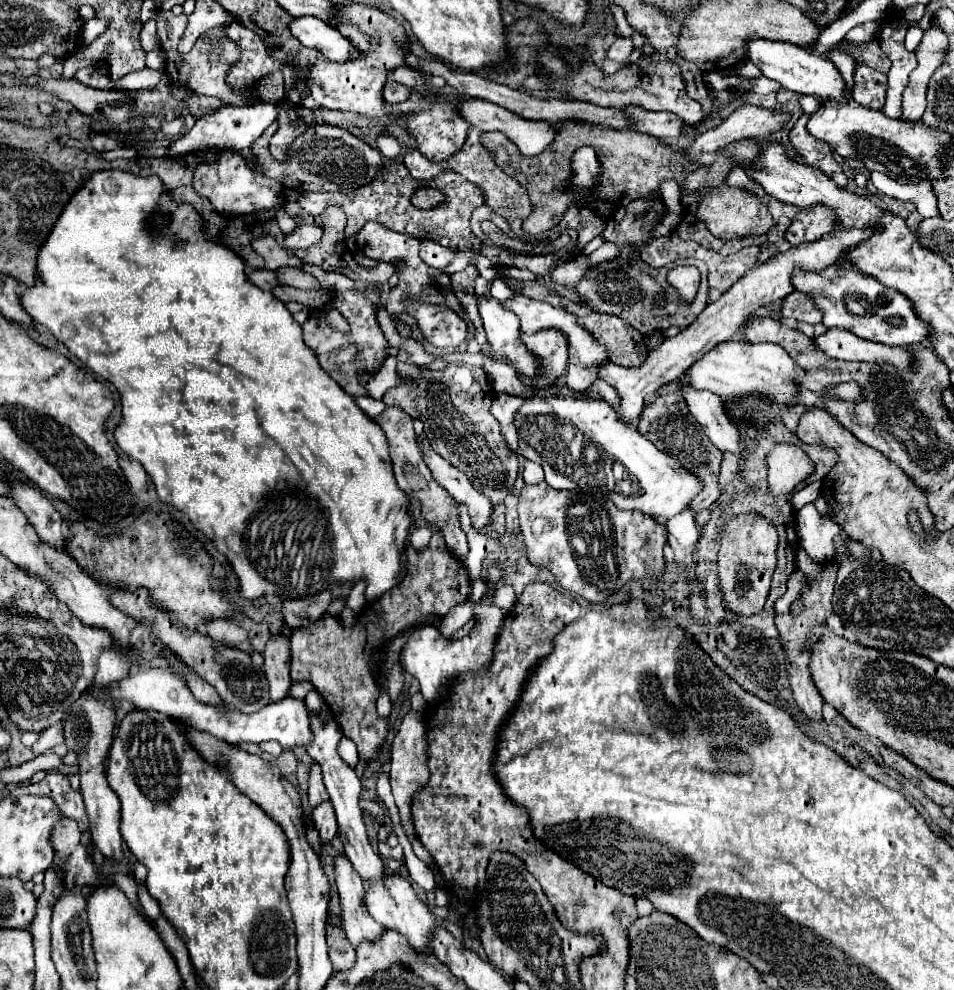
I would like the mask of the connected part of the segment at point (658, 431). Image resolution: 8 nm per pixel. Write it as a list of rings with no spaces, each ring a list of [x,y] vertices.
[[[674,391],[666,397],[656,397],[654,401],[648,403],[648,441],[652,441],[660,451],[668,453],[670,457],[676,457],[684,467],[694,471],[694,475],[698,475],[704,481],[704,489],[690,503],[690,509],[692,511],[708,509],[720,493],[718,471],[720,471],[722,453],[710,443],[710,439],[702,431],[700,423],[692,417],[692,413],[688,413],[688,405],[684,405],[682,391]]]

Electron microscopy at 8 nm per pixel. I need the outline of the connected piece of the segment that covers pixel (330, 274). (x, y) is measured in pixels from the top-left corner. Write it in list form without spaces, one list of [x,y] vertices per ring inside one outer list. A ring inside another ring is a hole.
[[[302,263],[302,271],[306,271],[306,273],[310,273],[310,275],[314,275],[318,281],[320,281],[320,285],[322,285],[322,289],[330,289],[330,291],[346,291],[348,287],[352,289],[354,287],[354,281],[352,279],[348,279],[348,277],[344,277],[342,273],[336,273],[336,271],[324,271],[324,269],[320,269],[320,267],[316,267],[316,265],[312,265],[312,263]]]

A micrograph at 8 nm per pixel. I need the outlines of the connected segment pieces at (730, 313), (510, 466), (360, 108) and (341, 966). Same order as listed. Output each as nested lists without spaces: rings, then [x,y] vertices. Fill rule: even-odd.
[[[840,229],[814,243],[804,243],[800,247],[792,247],[784,253],[778,253],[772,259],[750,269],[740,281],[736,281],[726,293],[722,293],[718,297],[718,301],[710,303],[692,325],[682,329],[676,337],[662,341],[656,349],[648,351],[648,357],[640,367],[622,367],[616,363],[604,365],[600,369],[600,377],[608,385],[612,385],[620,395],[620,403],[616,405],[616,413],[618,413],[620,421],[630,425],[640,415],[644,401],[648,401],[656,395],[658,387],[678,379],[694,361],[698,361],[704,353],[708,353],[720,341],[728,341],[736,333],[736,329],[750,315],[756,313],[756,309],[760,309],[762,305],[770,305],[778,299],[784,299],[788,293],[792,293],[794,287],[790,285],[790,271],[794,267],[802,267],[806,271],[824,269],[824,267],[836,263],[846,249],[858,245],[860,241],[866,241],[870,235],[872,235],[872,229]]]
[[[404,349],[398,351],[396,369],[398,369],[398,375],[416,379],[418,385],[416,387],[400,385],[400,387],[388,389],[382,399],[384,405],[396,405],[404,409],[410,417],[422,419],[426,427],[430,425],[432,437],[434,437],[432,449],[440,453],[446,461],[450,461],[454,467],[464,471],[472,487],[484,493],[492,501],[492,505],[498,507],[514,487],[514,481],[518,477],[518,457],[516,453],[508,449],[506,439],[500,433],[500,423],[490,413],[494,391],[492,391],[492,385],[488,383],[486,373],[478,367],[454,369],[454,365],[448,365],[442,371],[416,367]],[[430,393],[438,393],[438,399],[434,399]],[[446,403],[452,403],[456,413],[450,413]]]
[[[338,3],[334,5],[334,23],[336,29],[340,33],[346,33],[346,37],[352,41],[352,45],[356,45],[356,49],[364,49],[364,57],[356,57],[356,61],[328,61],[322,57],[322,53],[318,53],[316,63],[310,69],[310,79],[308,79],[308,89],[310,95],[314,97],[314,101],[324,107],[324,109],[336,109],[336,111],[346,111],[346,113],[360,113],[362,117],[374,119],[378,123],[386,123],[390,121],[390,113],[384,107],[384,97],[382,97],[382,89],[386,85],[384,81],[384,73],[388,73],[388,69],[398,69],[400,65],[404,65],[404,51],[410,51],[410,39],[404,31],[404,27],[392,19],[390,15],[382,13],[376,7],[368,7],[362,3]]]
[[[328,925],[326,927],[326,937],[328,937],[328,955],[334,967],[334,973],[344,971],[356,963],[356,951],[346,939],[346,933],[342,927]]]

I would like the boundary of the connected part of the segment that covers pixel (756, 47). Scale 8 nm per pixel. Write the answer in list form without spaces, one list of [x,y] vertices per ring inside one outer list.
[[[746,41],[746,59],[752,61],[764,77],[778,81],[782,87],[804,93],[818,95],[824,101],[844,101],[844,81],[828,57],[812,55],[798,45],[788,45],[788,41]]]

